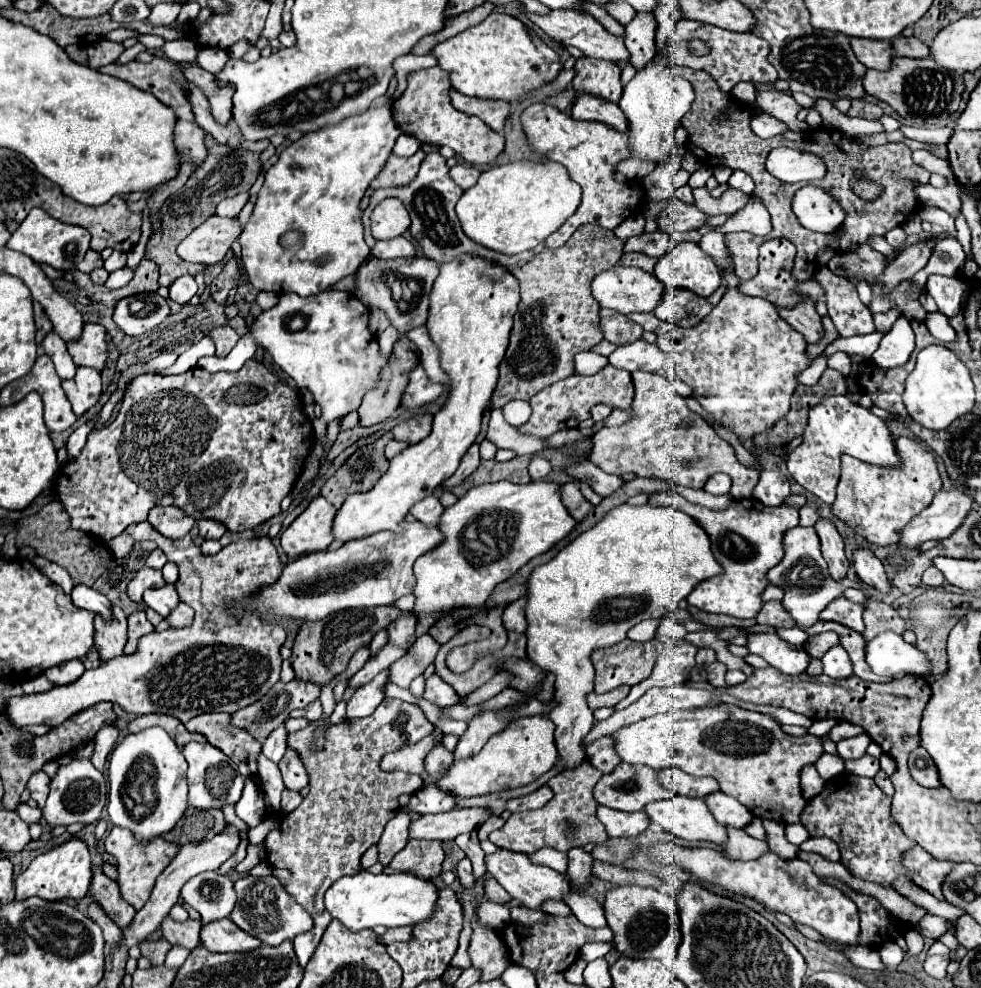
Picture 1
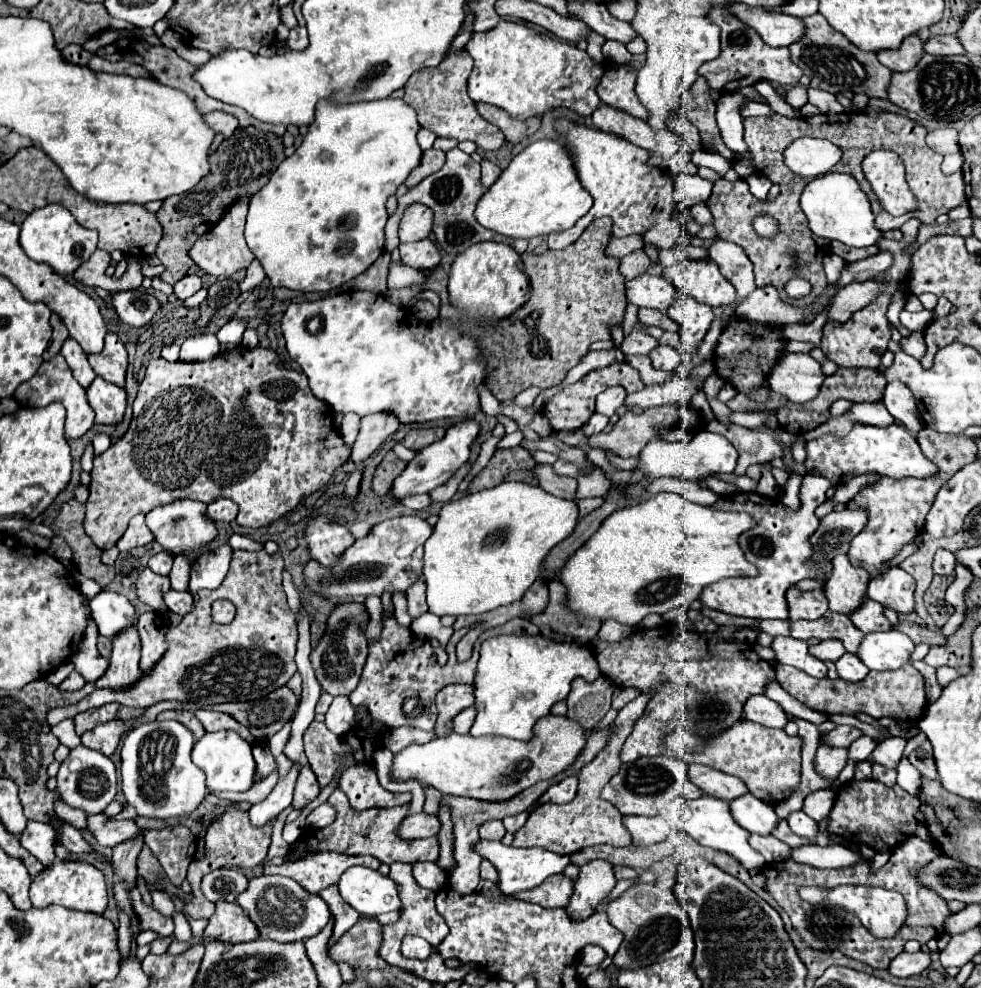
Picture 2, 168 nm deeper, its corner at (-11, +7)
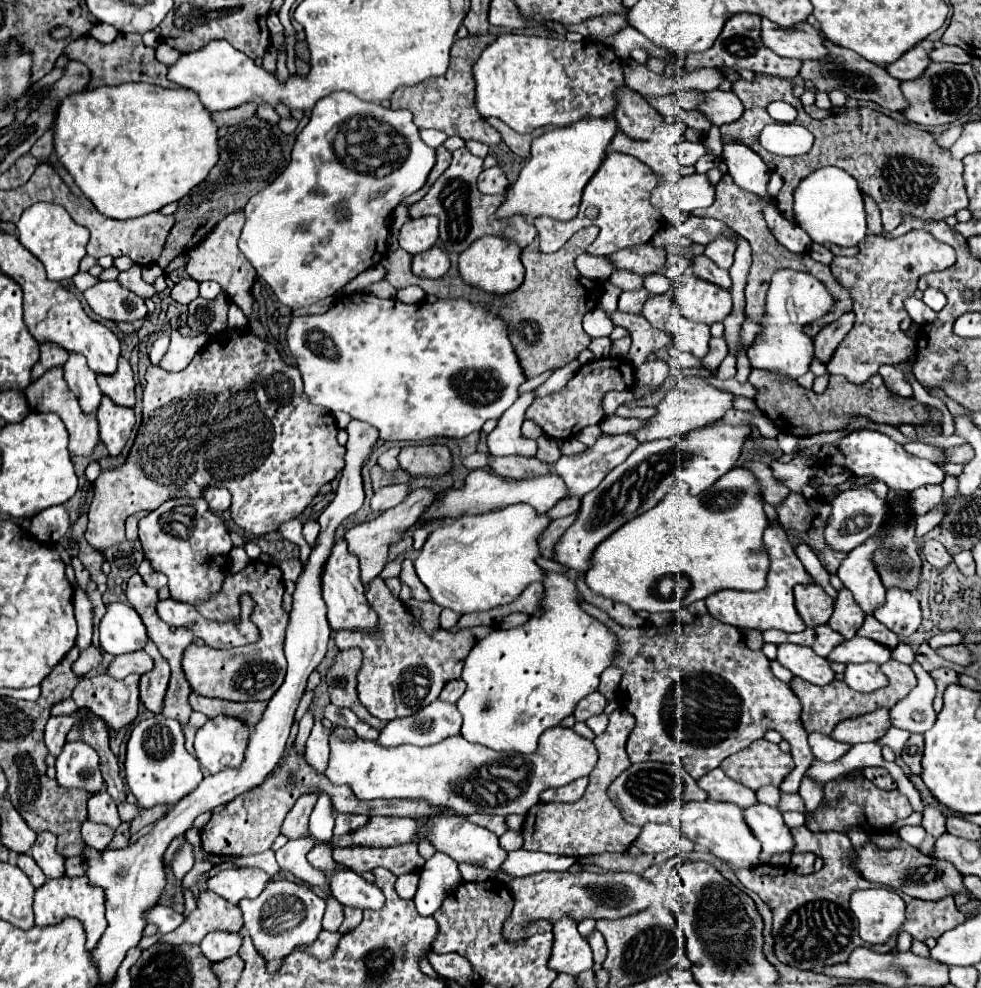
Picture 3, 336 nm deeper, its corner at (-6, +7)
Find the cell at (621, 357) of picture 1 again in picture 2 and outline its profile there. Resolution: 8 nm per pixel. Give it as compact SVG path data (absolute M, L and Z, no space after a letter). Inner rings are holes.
M658 344L656 350L652 350L652 354L648 354L648 356L650 356L654 368L658 368L658 370L668 370L668 372L674 372L676 366L678 366L678 362L680 362L676 348L672 348L672 346L662 346L662 344Z

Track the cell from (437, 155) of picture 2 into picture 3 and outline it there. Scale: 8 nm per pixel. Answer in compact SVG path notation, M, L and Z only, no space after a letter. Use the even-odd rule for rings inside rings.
M439 146L439 148L437 148L437 164L435 164L435 168L431 170L427 184L433 184L433 182L447 170L449 164L451 164L451 152L449 152L445 146Z

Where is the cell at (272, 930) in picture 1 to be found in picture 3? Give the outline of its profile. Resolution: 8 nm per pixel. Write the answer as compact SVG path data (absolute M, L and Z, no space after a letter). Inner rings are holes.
M271 880L267 888L255 900L239 902L243 912L245 930L249 932L255 950L267 962L267 968L277 970L285 956L297 946L313 944L321 932L321 918L325 914L325 900L313 894L307 886L299 886L287 880Z

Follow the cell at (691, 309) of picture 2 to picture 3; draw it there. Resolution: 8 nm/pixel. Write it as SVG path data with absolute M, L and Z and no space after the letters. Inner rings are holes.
M677 308L667 318L665 330L673 336L673 344L681 352L689 352L695 358L705 358L705 354L709 352L709 340L711 340L709 326L683 318Z

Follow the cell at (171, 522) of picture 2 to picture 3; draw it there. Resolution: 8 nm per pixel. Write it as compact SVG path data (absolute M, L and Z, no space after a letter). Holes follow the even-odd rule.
M203 496L167 500L157 510L149 512L139 520L139 540L153 570L163 572L169 578L173 600L195 606L221 590L223 578L227 578L227 556L233 542L223 520L209 510Z

